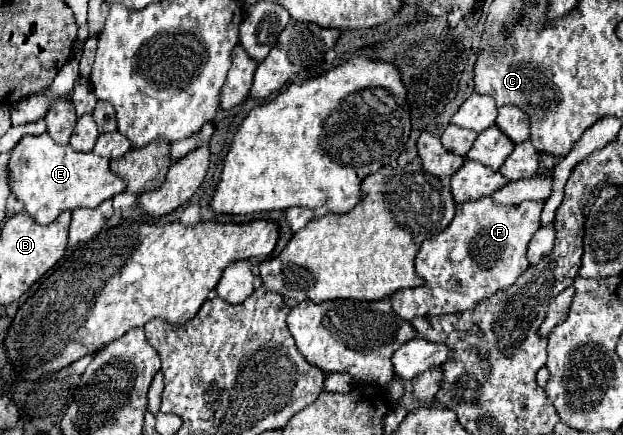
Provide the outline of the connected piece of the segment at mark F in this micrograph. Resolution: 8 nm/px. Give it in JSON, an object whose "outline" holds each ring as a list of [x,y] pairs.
{"outline":[[[490,197],[468,201],[466,205],[458,205],[458,213],[448,229],[438,233],[422,243],[416,255],[416,273],[426,281],[422,287],[402,289],[390,297],[392,309],[406,321],[420,315],[448,315],[460,313],[466,309],[474,309],[478,301],[510,287],[526,269],[528,269],[528,243],[532,235],[540,229],[540,213],[544,201],[522,201],[520,205],[498,205],[490,201]]]}

